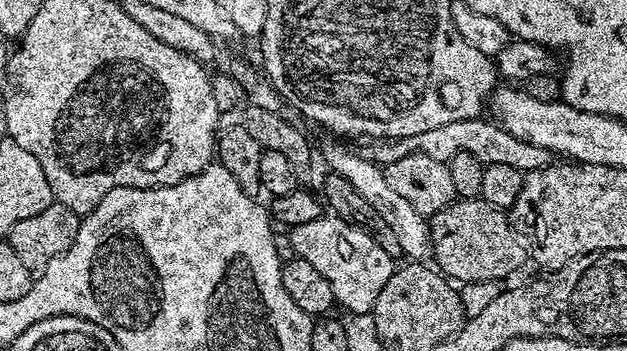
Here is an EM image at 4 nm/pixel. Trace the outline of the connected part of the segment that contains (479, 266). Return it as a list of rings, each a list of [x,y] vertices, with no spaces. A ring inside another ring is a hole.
[[[457,199],[442,211],[431,214],[428,221],[428,234],[432,240],[435,268],[453,282],[498,280],[515,269],[525,268],[526,245],[523,240],[520,242],[521,234],[514,228],[509,214],[505,210],[495,209],[493,205],[482,199]]]

